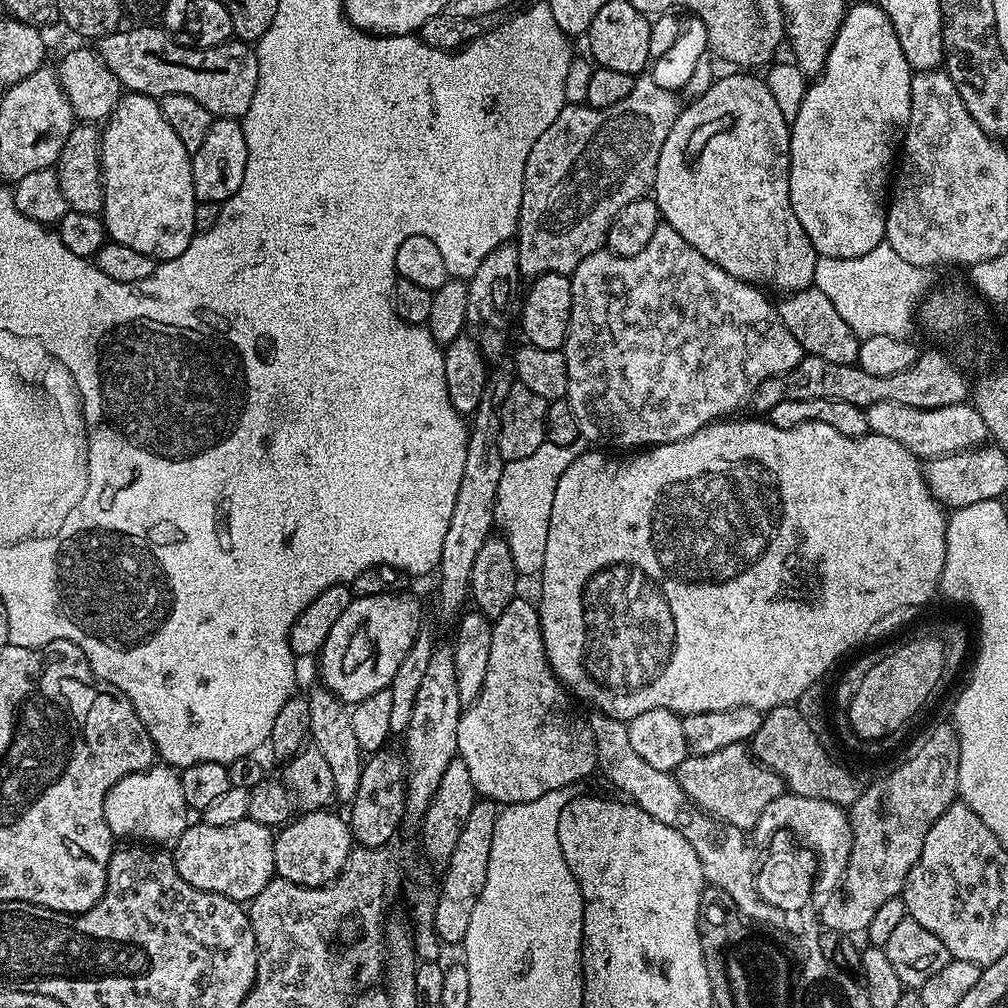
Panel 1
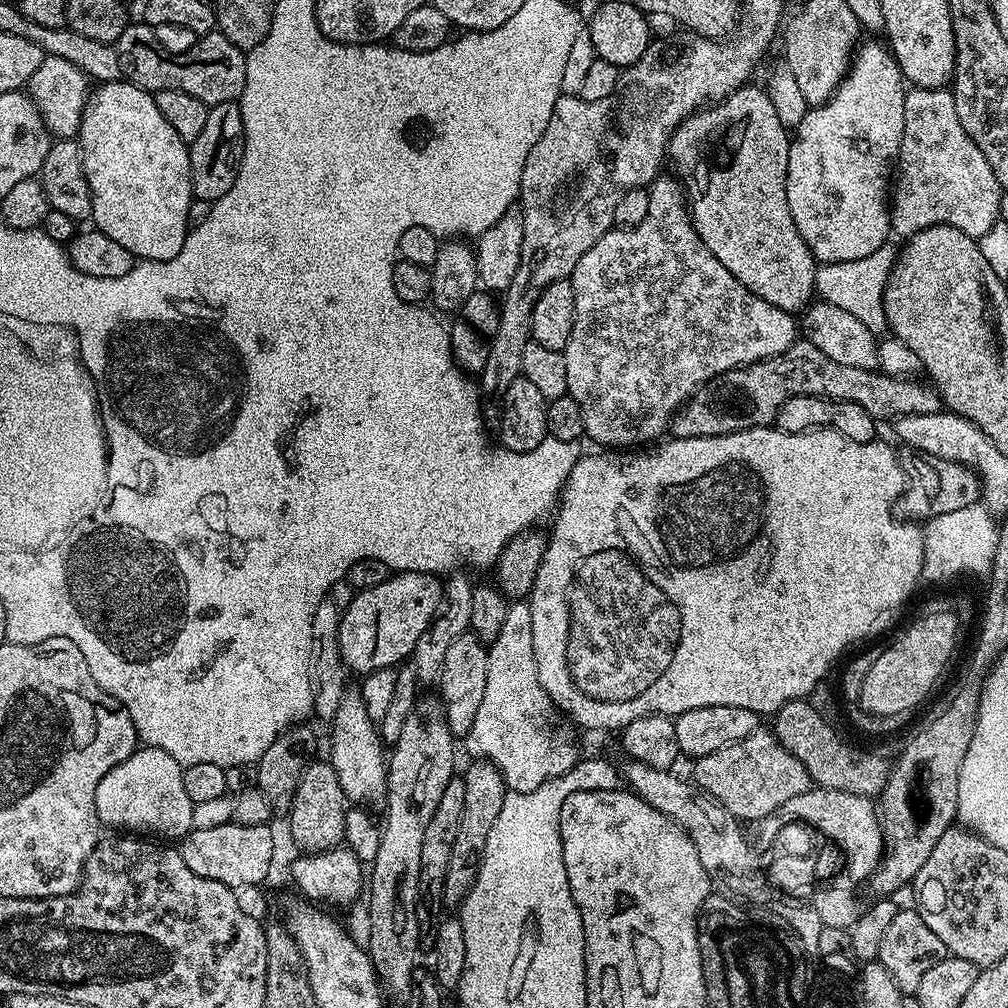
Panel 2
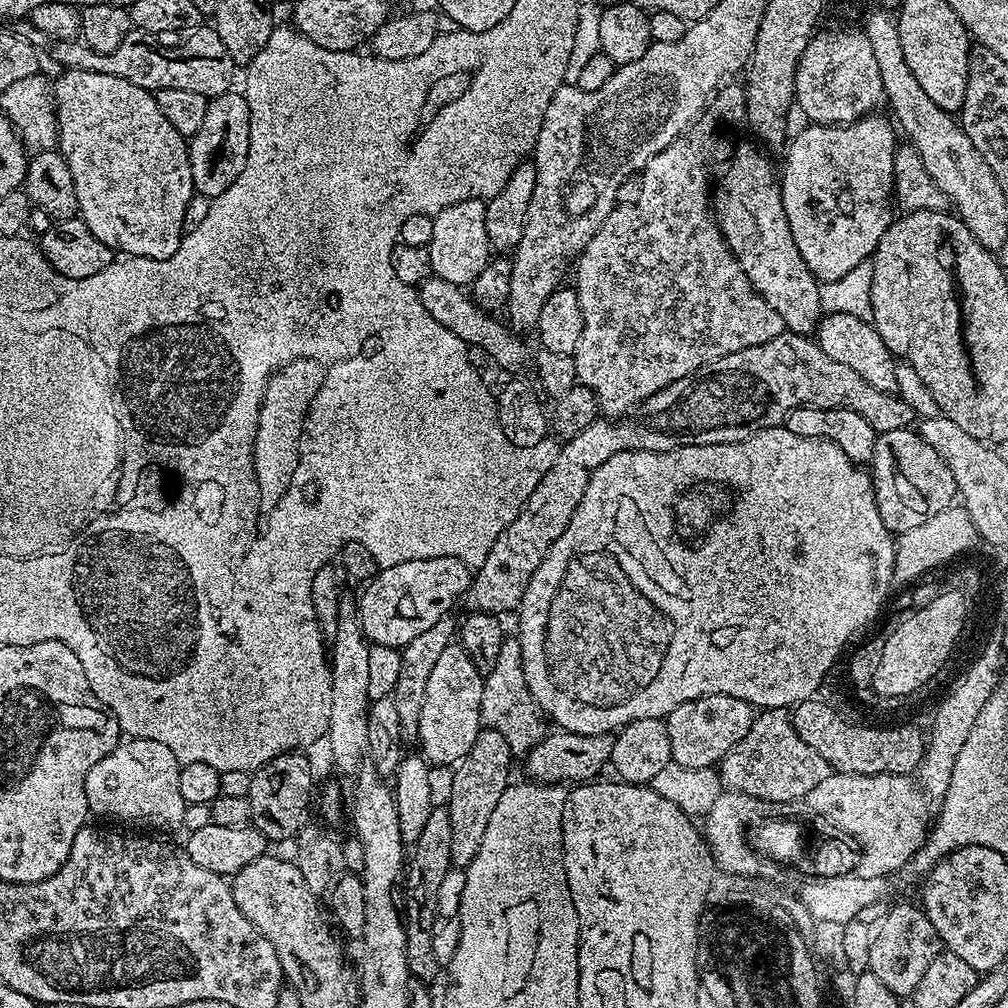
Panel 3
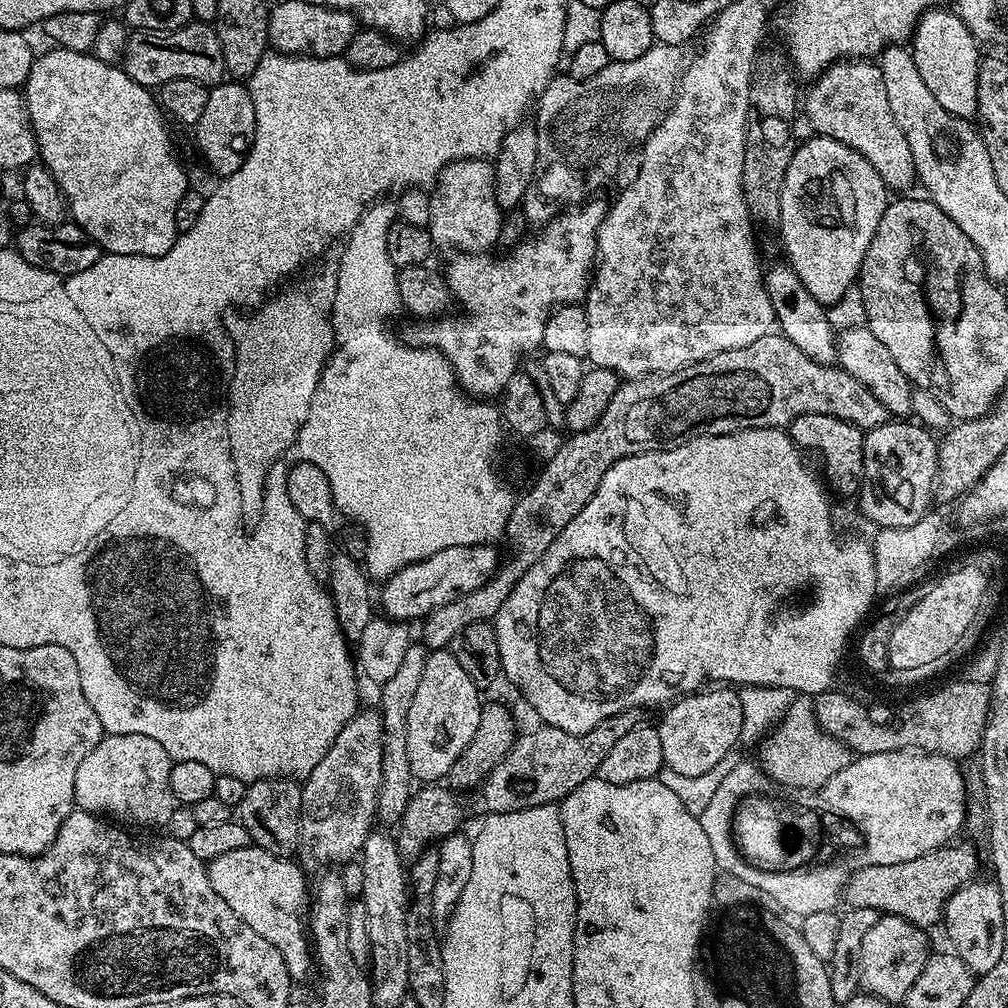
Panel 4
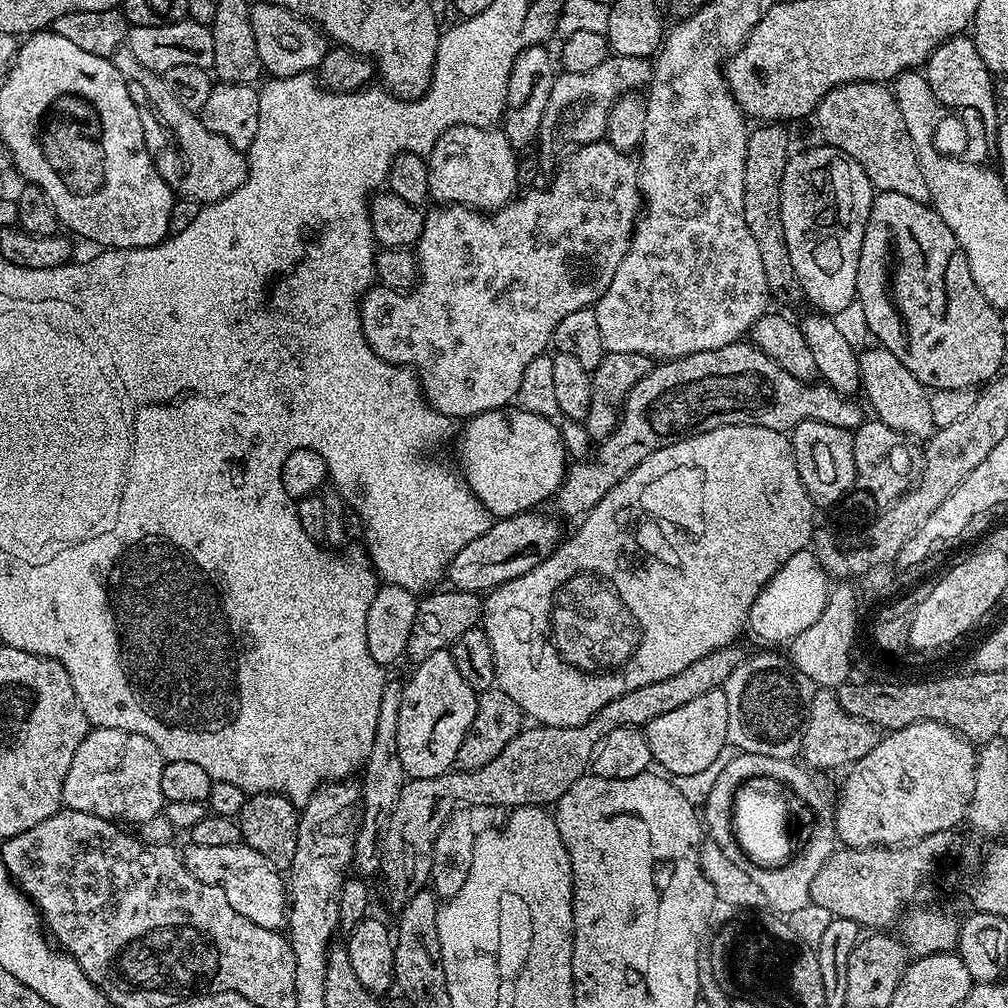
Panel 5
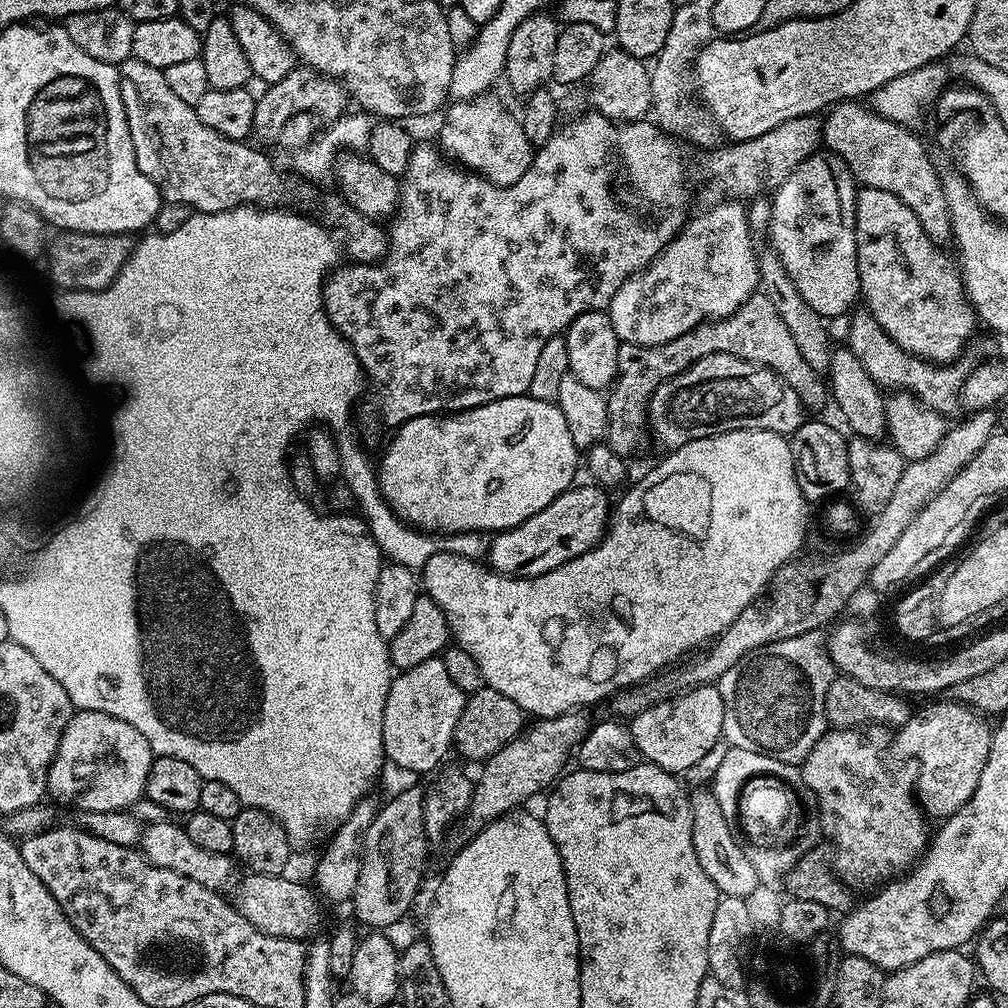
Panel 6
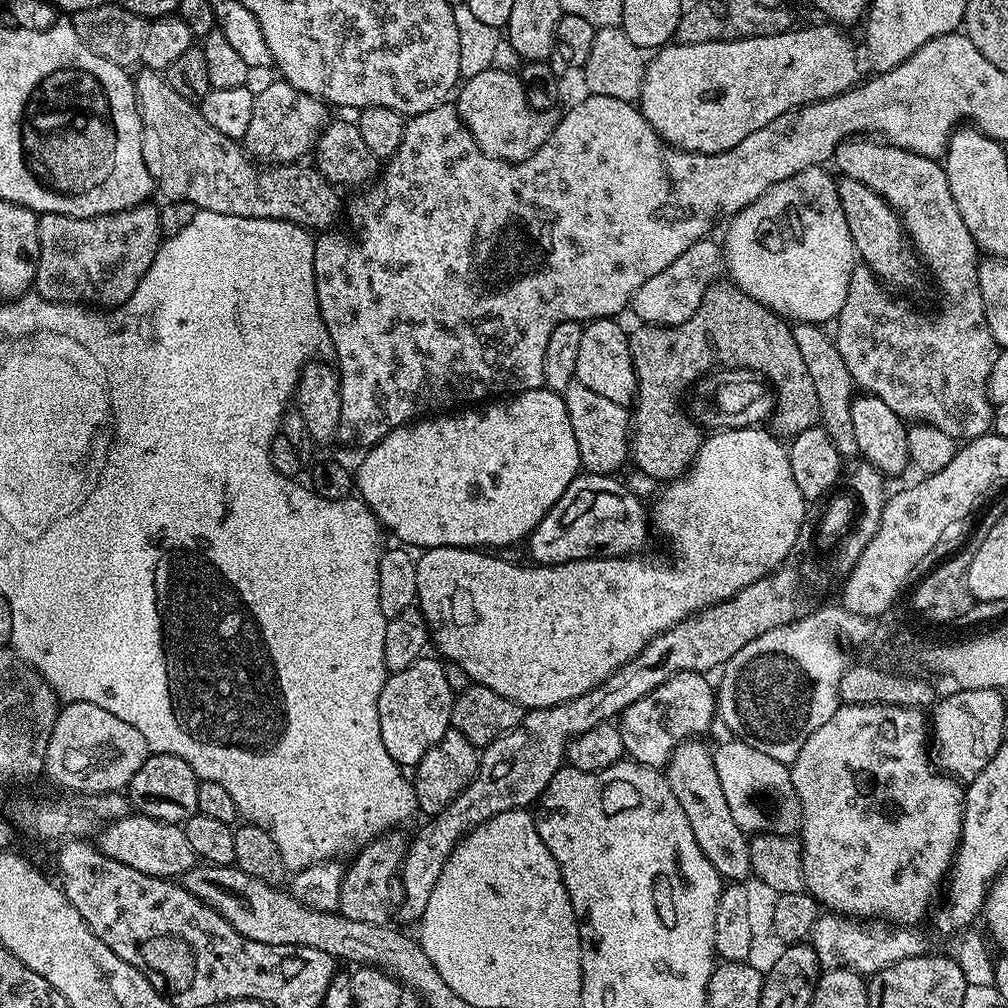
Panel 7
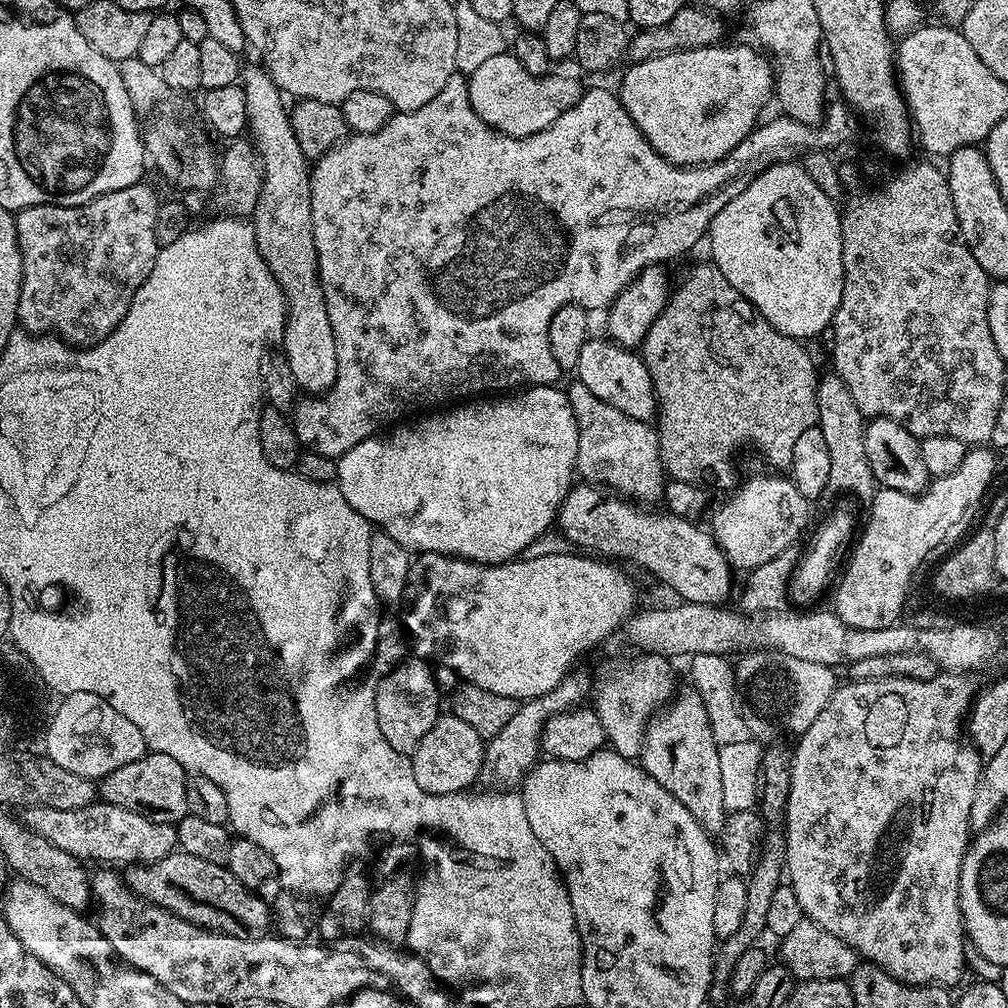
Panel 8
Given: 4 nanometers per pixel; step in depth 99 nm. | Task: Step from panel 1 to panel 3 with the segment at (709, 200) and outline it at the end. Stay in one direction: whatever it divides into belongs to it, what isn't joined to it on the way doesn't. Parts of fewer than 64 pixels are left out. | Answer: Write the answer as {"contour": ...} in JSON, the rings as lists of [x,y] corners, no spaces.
{"contour":[[[740,144],[737,148],[735,145],[727,161],[728,169],[721,174],[720,185],[717,188],[715,185],[710,203],[716,225],[734,258],[738,258],[738,266],[742,266],[746,278],[750,278],[750,286],[754,286],[756,293],[782,318],[785,329],[811,337],[822,315],[821,281],[816,279],[810,266],[806,266],[802,254],[798,254],[798,246],[790,234],[777,169],[775,172],[764,161],[765,153],[752,144]]]}

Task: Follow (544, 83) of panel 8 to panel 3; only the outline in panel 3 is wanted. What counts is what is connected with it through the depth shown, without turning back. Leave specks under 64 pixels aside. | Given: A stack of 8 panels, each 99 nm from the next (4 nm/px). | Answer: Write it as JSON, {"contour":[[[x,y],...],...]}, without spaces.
{"contour":[[[463,200],[446,206],[432,217],[434,235],[428,243],[428,257],[432,275],[446,282],[471,286],[490,259],[490,245],[486,234],[486,210],[483,200]]]}

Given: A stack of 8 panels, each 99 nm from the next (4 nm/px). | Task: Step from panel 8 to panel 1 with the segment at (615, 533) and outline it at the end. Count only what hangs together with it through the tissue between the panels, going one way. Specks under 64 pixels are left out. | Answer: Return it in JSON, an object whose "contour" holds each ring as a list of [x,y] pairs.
{"contour":[[[401,590],[377,596],[356,596],[334,626],[331,626],[324,647],[318,653],[319,683],[331,691],[345,706],[362,702],[370,698],[370,694],[378,694],[378,690],[389,687],[394,674],[398,674],[398,666],[402,666],[402,658],[406,658],[406,650],[410,650],[416,635],[422,631],[420,604],[406,593],[407,591]]]}

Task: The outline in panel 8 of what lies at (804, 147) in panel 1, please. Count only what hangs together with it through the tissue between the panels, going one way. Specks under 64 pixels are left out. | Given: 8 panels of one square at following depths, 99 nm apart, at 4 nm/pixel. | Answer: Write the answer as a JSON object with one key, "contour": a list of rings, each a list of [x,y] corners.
{"contour":[[[799,163],[771,164],[765,172],[758,174],[758,178],[754,178],[754,182],[750,182],[750,186],[746,186],[746,190],[742,190],[742,194],[738,194],[738,198],[726,202],[726,206],[722,206],[722,210],[718,210],[718,214],[714,214],[714,222],[708,227],[706,237],[706,245],[708,244],[709,250],[712,251],[711,263],[716,264],[718,270],[722,270],[722,274],[726,274],[726,282],[730,282],[730,286],[734,286],[734,290],[738,290],[738,294],[747,298],[763,314],[766,322],[770,322],[770,326],[774,326],[779,332],[787,336],[797,338],[812,336],[808,338],[816,338],[816,335],[823,328],[825,331],[831,325],[838,306],[842,302],[844,271],[842,270],[841,215],[842,212],[837,201],[831,200],[826,194],[822,194],[822,190],[818,190],[817,184],[810,179],[810,174],[806,174],[806,170]]]}

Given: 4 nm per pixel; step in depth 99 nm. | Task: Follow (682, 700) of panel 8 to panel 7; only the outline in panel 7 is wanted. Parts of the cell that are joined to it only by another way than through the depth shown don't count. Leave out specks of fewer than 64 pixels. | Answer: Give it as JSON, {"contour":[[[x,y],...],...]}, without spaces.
{"contour":[[[693,738],[678,745],[672,752],[666,765],[666,775],[670,782],[670,790],[674,790],[674,798],[678,798],[678,806],[686,818],[690,818],[690,830],[694,830],[694,842],[710,858],[714,870],[725,881],[740,882],[752,871],[750,854],[748,853],[749,837],[740,829],[738,822],[730,814],[729,803],[722,794],[722,785],[719,782],[714,766],[713,749],[700,744],[699,739]]]}

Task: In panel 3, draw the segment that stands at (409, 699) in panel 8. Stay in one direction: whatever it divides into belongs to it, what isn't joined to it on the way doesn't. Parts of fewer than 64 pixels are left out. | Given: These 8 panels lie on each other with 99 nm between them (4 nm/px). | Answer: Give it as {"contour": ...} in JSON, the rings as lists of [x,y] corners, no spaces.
{"contour":[[[458,642],[446,646],[426,682],[426,698],[422,698],[422,714],[418,718],[418,745],[429,765],[455,765],[474,746],[482,727],[480,707],[484,676],[470,662],[470,654]]]}

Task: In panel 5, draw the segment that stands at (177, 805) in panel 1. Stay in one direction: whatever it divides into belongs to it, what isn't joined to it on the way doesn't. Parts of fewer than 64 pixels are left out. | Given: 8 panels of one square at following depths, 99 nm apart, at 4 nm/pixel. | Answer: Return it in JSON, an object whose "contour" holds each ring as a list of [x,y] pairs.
{"contour":[[[93,727],[86,734],[86,738],[82,738],[82,742],[78,746],[78,750],[74,750],[74,762],[70,762],[70,770],[66,774],[66,782],[62,786],[62,804],[63,807],[73,808],[79,812],[86,814],[94,814],[103,820],[110,820],[113,822],[121,822],[125,820],[126,823],[132,824],[128,826],[139,826],[142,822],[146,822],[150,818],[161,815],[164,811],[165,798],[162,794],[162,770],[164,769],[166,761],[163,754],[158,750],[158,746],[154,746],[154,742],[150,742],[150,738],[146,738],[142,734],[134,734],[127,732],[121,728],[97,728]]]}

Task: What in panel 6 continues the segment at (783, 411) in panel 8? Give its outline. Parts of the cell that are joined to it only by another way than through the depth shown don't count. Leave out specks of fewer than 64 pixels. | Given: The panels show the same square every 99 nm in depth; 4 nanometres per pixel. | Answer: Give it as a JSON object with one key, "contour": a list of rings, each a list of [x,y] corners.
{"contour":[[[759,294],[751,296],[734,314],[721,320],[709,320],[699,324],[694,330],[682,334],[665,344],[658,346],[638,346],[637,344],[621,344],[618,350],[618,368],[616,379],[607,389],[606,430],[603,443],[610,446],[615,456],[632,458],[650,436],[648,427],[648,404],[652,400],[654,390],[662,386],[672,376],[706,358],[710,354],[734,354],[734,358],[746,358],[746,362],[754,362],[766,366],[771,372],[777,372],[791,388],[805,390],[816,388],[822,384],[821,373],[815,372],[802,358],[790,330],[786,330],[786,322],[778,310],[774,310],[770,298]]]}

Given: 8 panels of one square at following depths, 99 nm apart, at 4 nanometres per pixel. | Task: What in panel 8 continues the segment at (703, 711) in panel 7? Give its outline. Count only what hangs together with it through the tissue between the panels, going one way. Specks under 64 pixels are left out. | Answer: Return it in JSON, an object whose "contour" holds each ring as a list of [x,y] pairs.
{"contour":[[[636,654],[633,660],[628,660],[623,664],[616,660],[604,673],[600,680],[595,681],[594,697],[596,704],[594,710],[598,714],[598,722],[602,722],[604,739],[610,745],[611,751],[617,752],[622,758],[635,761],[644,749],[644,731],[648,728],[648,722],[656,715],[661,706],[667,705],[677,691],[676,676],[672,673],[669,657],[657,656],[655,654]]]}

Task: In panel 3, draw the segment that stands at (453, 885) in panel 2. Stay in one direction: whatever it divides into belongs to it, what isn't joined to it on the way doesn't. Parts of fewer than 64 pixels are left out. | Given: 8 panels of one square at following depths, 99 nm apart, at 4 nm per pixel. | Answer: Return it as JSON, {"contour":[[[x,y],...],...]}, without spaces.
{"contour":[[[481,727],[474,746],[455,765],[456,773],[452,776],[452,797],[446,801],[450,814],[450,854],[455,867],[467,869],[468,863],[478,854],[486,826],[490,823],[490,814],[498,806],[498,798],[507,790],[512,772],[514,757],[506,738],[498,730]]]}

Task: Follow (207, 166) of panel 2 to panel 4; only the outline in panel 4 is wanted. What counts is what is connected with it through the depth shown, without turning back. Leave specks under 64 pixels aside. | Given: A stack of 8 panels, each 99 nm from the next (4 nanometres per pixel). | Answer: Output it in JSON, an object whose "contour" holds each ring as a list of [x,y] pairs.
{"contour":[[[221,82],[209,87],[206,107],[194,126],[194,132],[200,156],[208,163],[210,171],[217,172],[220,178],[237,172],[248,157],[256,133],[254,98],[250,98],[247,87],[240,82]]]}

